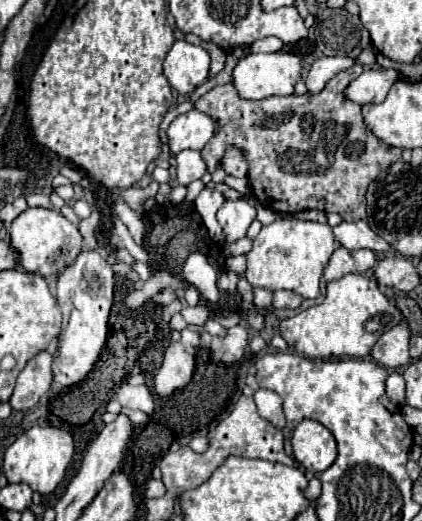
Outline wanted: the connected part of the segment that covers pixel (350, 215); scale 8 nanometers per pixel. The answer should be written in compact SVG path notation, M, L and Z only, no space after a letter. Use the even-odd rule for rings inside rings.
M355 63L353 67L337 73L321 93L317 95L289 95L289 97L269 97L263 101L247 101L237 95L237 89L233 83L227 85L215 85L211 91L201 95L195 101L195 109L207 113L209 117L219 119L219 133L203 147L201 155L209 167L209 173L215 171L215 165L221 161L223 151L231 145L243 147L247 151L249 161L249 185L253 189L253 195L257 201L265 207L271 207L279 213L295 213L305 209L319 209L319 211L335 211L345 221L359 221L365 219L365 191L367 185L379 175L379 171L385 171L391 163L401 159L401 149L391 147L389 157L389 145L381 143L371 129L365 131L365 123L361 117L361 105L351 103L343 99L345 87L363 73L363 67Z

